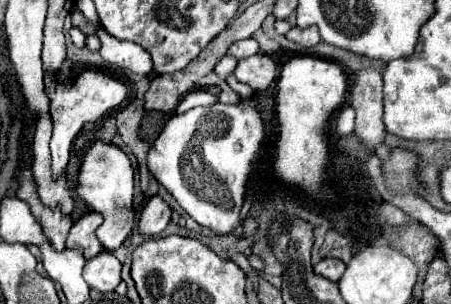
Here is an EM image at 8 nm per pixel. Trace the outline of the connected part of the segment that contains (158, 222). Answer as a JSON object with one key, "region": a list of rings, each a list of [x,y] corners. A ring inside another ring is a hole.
{"region":[[[155,195],[147,201],[147,205],[141,213],[139,231],[145,235],[157,235],[169,225],[171,215],[173,215],[173,209],[159,195]]]}

